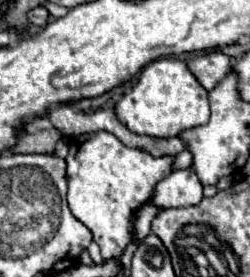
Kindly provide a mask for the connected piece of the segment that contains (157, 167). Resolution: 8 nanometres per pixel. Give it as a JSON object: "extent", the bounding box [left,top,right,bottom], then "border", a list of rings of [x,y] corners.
{"extent":[65,131,175,259],"border":[[[107,131],[89,135],[89,139],[83,141],[77,151],[69,151],[65,161],[69,209],[85,227],[89,227],[103,259],[119,257],[119,253],[123,253],[123,249],[131,241],[133,213],[141,205],[151,201],[155,185],[175,171],[173,155],[153,157],[145,149],[123,145],[113,133]]]}

